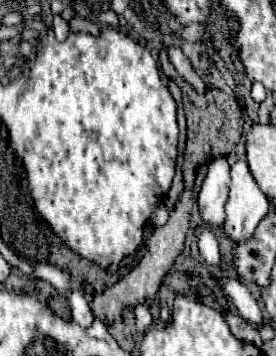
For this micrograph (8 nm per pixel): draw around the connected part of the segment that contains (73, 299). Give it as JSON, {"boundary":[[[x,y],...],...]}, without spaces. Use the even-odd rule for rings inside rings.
{"boundary":[[[72,291],[70,295],[70,309],[72,309],[72,321],[78,323],[80,327],[90,327],[94,321],[94,313],[88,305],[88,301],[84,299],[84,293],[80,291]]]}

